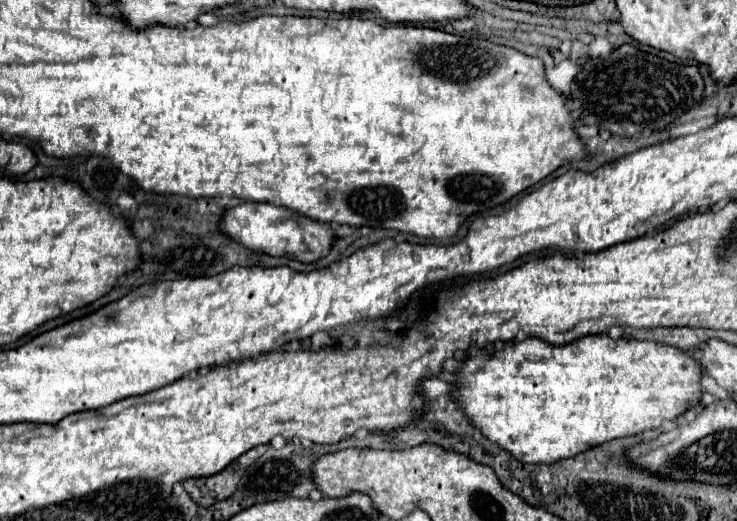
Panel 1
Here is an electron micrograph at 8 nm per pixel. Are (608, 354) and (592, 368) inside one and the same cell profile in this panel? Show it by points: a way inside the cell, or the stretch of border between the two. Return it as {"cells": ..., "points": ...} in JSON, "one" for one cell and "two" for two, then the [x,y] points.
{"cells":"one","points":[[601,350],[600,360]]}

